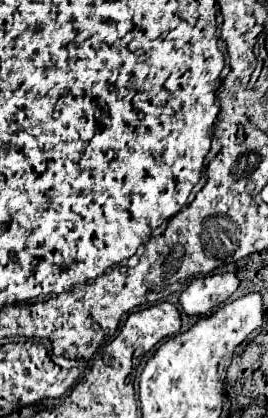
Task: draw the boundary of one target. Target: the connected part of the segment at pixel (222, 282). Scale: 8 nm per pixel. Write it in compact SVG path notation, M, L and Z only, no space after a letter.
M213 274L195 278L181 294L179 304L189 316L209 314L213 308L223 304L239 286L235 274Z

